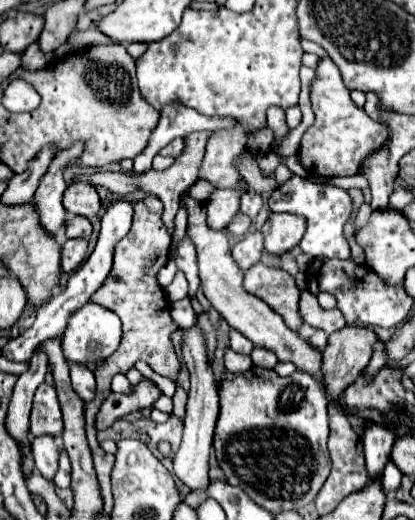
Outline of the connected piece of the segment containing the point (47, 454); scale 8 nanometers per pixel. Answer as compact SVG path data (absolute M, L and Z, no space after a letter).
M40 436L32 440L32 454L36 462L36 470L46 478L52 480L58 470L58 446L54 444L52 436Z

